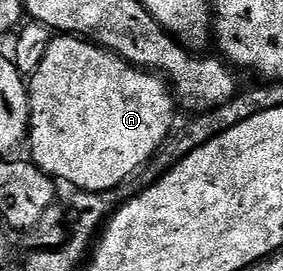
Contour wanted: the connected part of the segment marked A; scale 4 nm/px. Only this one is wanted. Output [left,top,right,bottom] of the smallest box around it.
[26,35,178,193]

